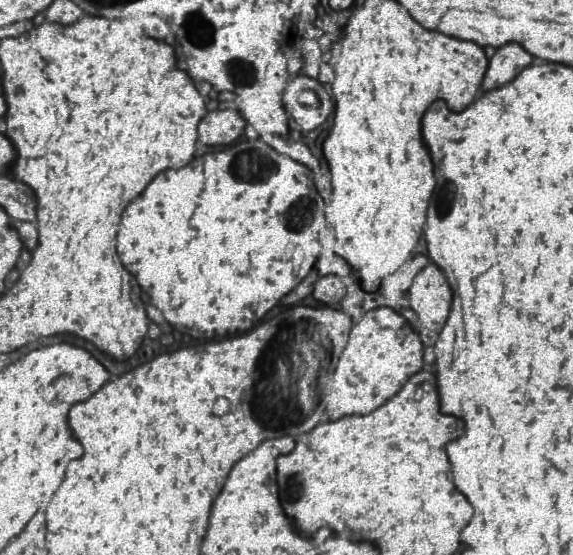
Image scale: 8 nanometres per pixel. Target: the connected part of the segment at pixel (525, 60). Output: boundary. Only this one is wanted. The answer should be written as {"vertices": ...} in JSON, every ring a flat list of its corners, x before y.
{"vertices":[[508,43,498,47,486,69,482,89,490,91,510,83,530,63,532,63,532,55,526,49,522,49,518,43]]}

